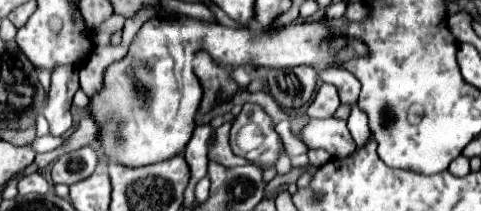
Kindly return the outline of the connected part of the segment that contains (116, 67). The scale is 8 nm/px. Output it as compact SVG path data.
M182 16L178 22L158 18L144 22L126 58L114 62L106 70L104 88L90 100L102 126L102 152L120 164L134 166L154 164L184 152L202 100L202 88L192 70L192 60L198 50L210 52L218 64L250 64L256 68L288 68L308 64L318 70L338 66L340 62L366 52L362 44L350 42L350 46L334 58L322 42L324 38L332 40L332 36L334 32L328 30L324 22L290 24L278 30L262 32L234 30L188 16Z

